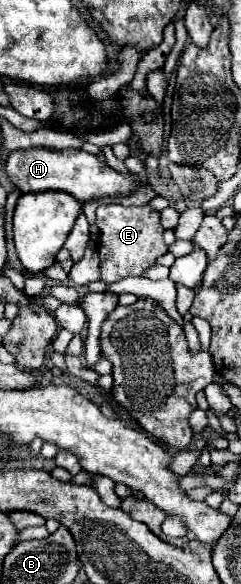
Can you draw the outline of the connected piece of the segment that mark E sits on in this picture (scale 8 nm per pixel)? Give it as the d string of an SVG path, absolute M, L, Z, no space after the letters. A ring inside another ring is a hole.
M107 204L97 208L99 226L99 258L101 258L101 280L121 280L127 276L143 276L143 272L155 264L159 256L167 252L163 242L161 212L151 206L121 206Z

